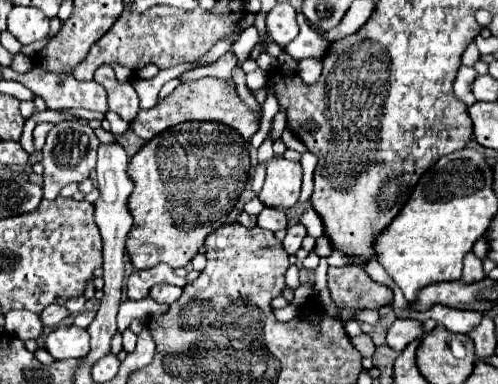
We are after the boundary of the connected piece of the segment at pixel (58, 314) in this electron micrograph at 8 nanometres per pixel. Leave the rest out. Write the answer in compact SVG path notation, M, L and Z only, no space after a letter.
M51 304L49 308L45 308L43 312L41 312L41 320L43 320L43 324L45 326L57 326L57 324L61 324L65 318L69 316L69 310L65 308L65 306L59 306L59 304Z

